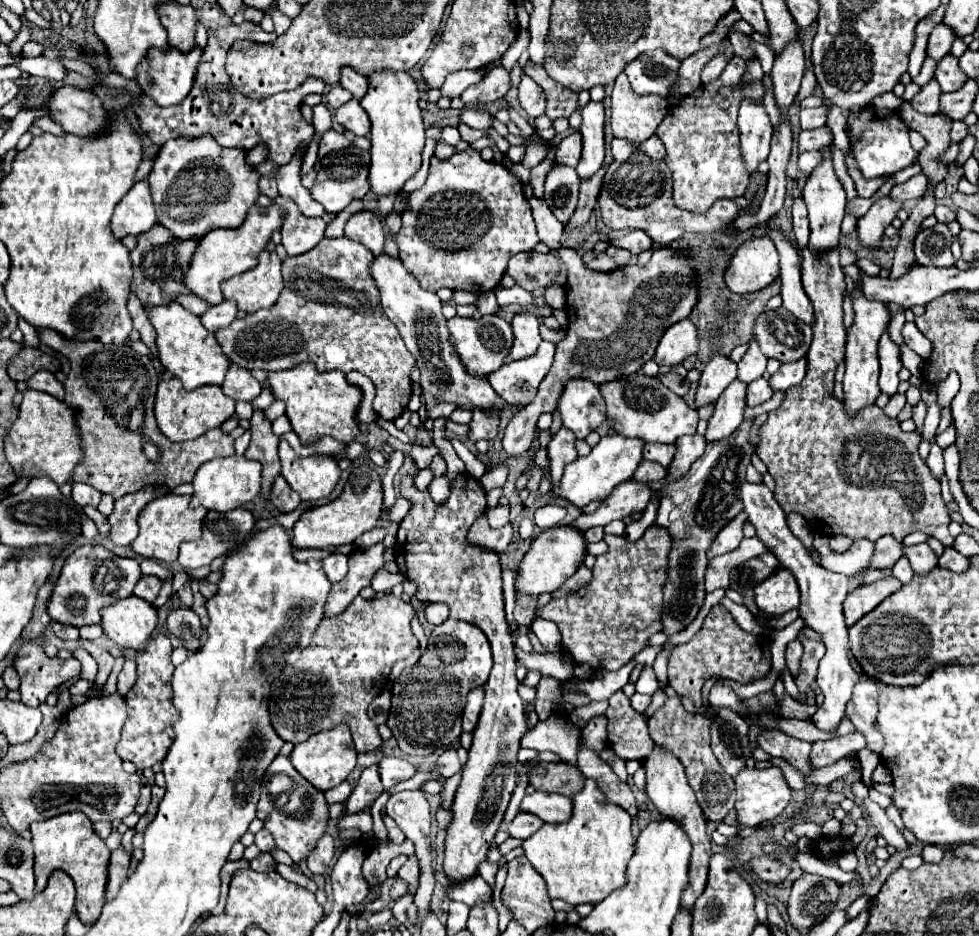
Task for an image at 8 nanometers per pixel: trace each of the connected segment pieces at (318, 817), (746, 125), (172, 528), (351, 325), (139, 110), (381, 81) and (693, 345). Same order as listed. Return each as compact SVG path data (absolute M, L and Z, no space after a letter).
M278 755L262 777L258 819L264 821L264 829L268 829L274 835L278 847L286 851L294 859L294 863L300 863L310 855L312 847L326 831L328 803L322 791L316 791L316 787L312 787L304 777L298 775L288 757Z
M748 101L740 105L738 127L740 127L740 153L746 171L752 177L758 171L758 165L766 161L770 153L770 139L774 129L764 111L764 105Z
M168 493L164 497L158 497L150 501L138 517L140 523L140 535L132 541L132 549L146 559L158 559L166 563L174 563L178 559L178 547L184 541L194 541L202 535L202 517L206 515L204 507L192 509L190 505L190 495L174 495Z
M346 237L340 239L322 239L312 251L296 257L286 257L282 263L284 289L274 303L274 307L260 309L244 319L234 319L228 327L218 329L214 333L222 353L230 363L236 363L242 369L264 369L264 371L282 371L292 369L302 361L312 361L318 371L360 371L376 387L376 399L372 403L378 417L392 421L406 409L412 385L410 373L416 365L412 353L406 349L396 325L384 315L378 299L376 285L368 275L368 263L372 263L374 255L360 243L350 241Z
M244 21L242 25L228 25L222 29L210 29L208 31L208 43L204 47L202 59L198 63L198 71L194 77L194 87L188 93L188 97L172 107L158 107L150 97L140 93L140 99L132 103L132 109L138 117L138 123L142 131L152 139L154 145L162 145L168 139L196 139L202 135L212 135L218 145L222 147L238 147L238 149L254 149L256 145L264 143L268 147L268 161L274 161L278 167L292 161L298 147L308 149L308 145L314 141L314 127L310 127L302 113L302 101L310 93L324 93L326 85L318 79L308 79L294 91L276 93L266 99L250 99L242 95L240 91L232 89L230 77L224 69L228 49L234 41L248 39L254 43L274 43L276 35L266 33L260 25L254 25L250 21Z
M382 69L368 75L368 91L360 99L362 109L372 121L372 161L370 161L370 185L376 195L398 193L402 185L420 169L424 149L424 125L422 111L418 107L416 81L404 71Z
M684 319L676 323L676 327L670 327L664 337L660 339L654 361L664 367L680 365L686 357L694 355L698 351L698 333L690 319Z

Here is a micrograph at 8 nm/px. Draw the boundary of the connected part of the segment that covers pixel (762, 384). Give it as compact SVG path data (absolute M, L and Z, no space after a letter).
M764 377L748 383L746 387L746 405L756 407L772 397L772 389L768 389L768 381Z

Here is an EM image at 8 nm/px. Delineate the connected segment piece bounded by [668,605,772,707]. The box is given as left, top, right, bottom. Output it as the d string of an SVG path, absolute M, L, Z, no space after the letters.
M716 605L704 619L702 629L688 643L672 649L668 667L670 667L672 689L680 697L690 697L696 707L702 707L702 689L708 679L722 677L722 679L732 679L736 683L752 683L770 673L772 657L766 637L762 641L762 637L742 631L736 625L730 611L722 605Z

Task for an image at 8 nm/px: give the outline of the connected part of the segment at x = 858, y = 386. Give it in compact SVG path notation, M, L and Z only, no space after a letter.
M858 285L850 291L850 299L852 299L852 307L854 307L854 321L848 329L848 339L846 339L846 355L844 355L846 375L844 375L842 383L844 383L844 395L846 395L844 405L846 405L846 411L852 415L852 413L872 405L876 401L876 397L880 395L880 389L878 389L878 375L880 375L878 341L892 317L892 311L888 305L884 305L880 301L866 299Z

